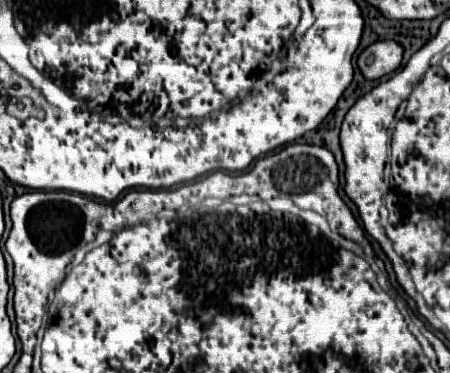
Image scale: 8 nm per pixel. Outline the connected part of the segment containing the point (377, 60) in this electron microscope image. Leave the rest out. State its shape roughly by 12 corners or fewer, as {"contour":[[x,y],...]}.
{"contour":[[375,41],[359,55],[367,79],[401,65],[397,41]]}

